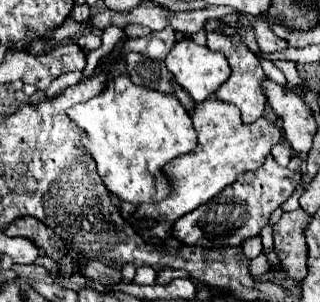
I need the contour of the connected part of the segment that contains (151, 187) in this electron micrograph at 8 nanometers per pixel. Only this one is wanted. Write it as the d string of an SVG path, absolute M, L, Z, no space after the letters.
M125 74L109 80L95 98L69 108L67 116L87 134L87 150L97 164L97 174L105 188L119 200L135 206L155 204L169 196L173 184L163 170L165 164L189 154L197 144L191 116L177 98L137 86Z

